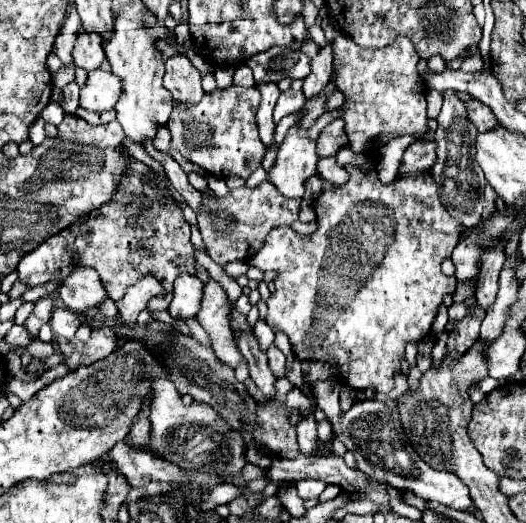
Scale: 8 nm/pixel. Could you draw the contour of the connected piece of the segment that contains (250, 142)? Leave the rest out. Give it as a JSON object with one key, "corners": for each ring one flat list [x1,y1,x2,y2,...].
{"corners":[[229,86,225,90,217,88,213,94,205,94,199,104,177,104,167,122,173,148,177,148,189,162,201,166,207,174,217,178,241,176,249,178,267,152,267,146,259,140,259,130,255,126,255,112,261,104,261,92,257,86]]}

